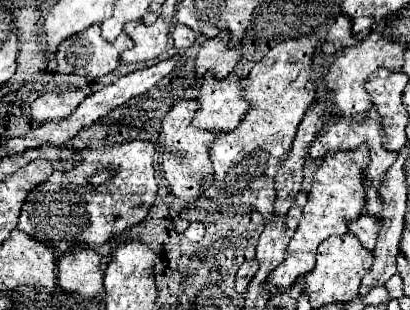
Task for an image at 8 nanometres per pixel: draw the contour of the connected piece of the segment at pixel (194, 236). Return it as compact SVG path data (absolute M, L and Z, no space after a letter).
M191 222L189 228L185 230L185 238L191 242L199 242L205 234L205 224L203 222Z

